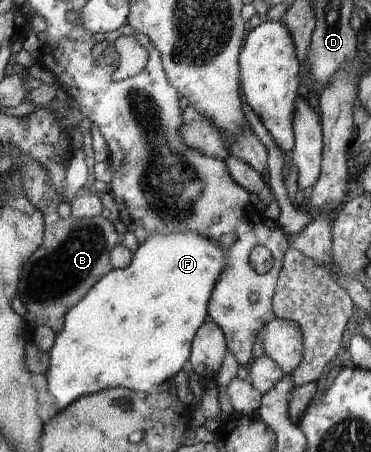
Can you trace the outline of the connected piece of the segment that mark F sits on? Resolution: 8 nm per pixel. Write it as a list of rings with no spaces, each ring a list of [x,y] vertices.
[[[171,230],[163,234],[150,235],[139,244],[138,249],[133,253],[131,263],[125,269],[113,268],[105,277],[100,277],[99,281],[96,281],[95,285],[87,292],[87,295],[77,305],[67,310],[64,317],[63,329],[55,336],[54,344],[49,351],[50,364],[45,376],[48,381],[48,391],[57,401],[57,412],[70,406],[78,397],[92,394],[93,392],[109,388],[129,388],[136,392],[144,392],[151,386],[173,380],[173,377],[185,365],[185,361],[189,359],[195,334],[209,320],[208,303],[216,281],[220,278],[227,264],[228,257],[226,256],[226,251],[211,238],[201,235],[196,231],[183,230],[182,232],[177,232]]]

